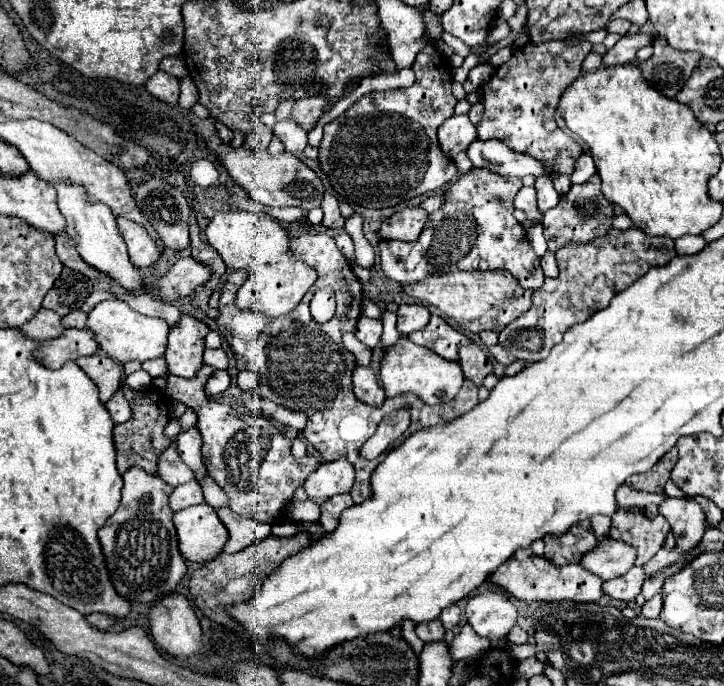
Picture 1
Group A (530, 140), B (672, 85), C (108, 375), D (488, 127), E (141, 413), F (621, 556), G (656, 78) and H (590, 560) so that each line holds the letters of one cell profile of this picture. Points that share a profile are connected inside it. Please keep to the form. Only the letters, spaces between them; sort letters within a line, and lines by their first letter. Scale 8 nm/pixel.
A D
B G
C
E
F H

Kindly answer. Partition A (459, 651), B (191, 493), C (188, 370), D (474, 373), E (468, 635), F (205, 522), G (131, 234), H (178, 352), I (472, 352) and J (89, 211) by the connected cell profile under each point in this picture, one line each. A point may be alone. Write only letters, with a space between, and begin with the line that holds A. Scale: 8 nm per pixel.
A E
B
C H
D I
F
G
J

